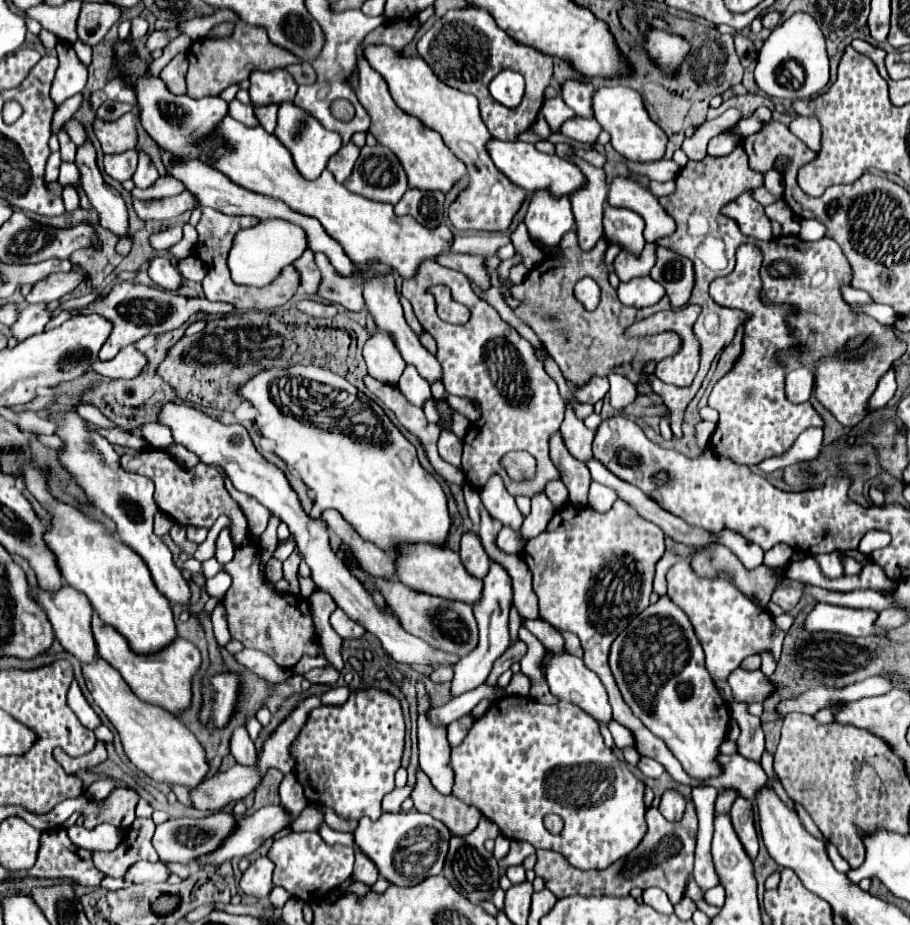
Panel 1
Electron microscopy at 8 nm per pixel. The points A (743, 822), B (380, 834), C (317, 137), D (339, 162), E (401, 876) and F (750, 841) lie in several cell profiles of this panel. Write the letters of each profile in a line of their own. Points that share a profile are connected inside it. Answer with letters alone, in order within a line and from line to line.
A F
B E
C
D

